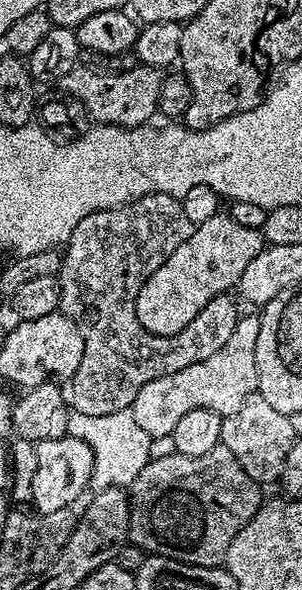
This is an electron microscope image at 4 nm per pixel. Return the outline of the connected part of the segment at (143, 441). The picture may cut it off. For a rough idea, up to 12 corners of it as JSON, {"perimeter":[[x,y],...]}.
{"perimeter":[[129,410],[70,413],[93,453],[92,485],[126,487],[151,457]]}

